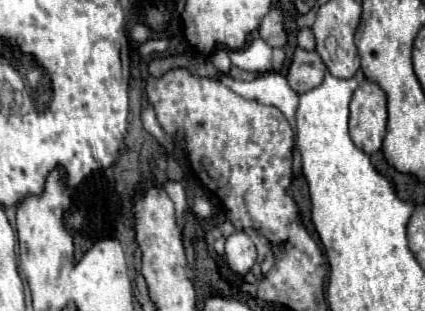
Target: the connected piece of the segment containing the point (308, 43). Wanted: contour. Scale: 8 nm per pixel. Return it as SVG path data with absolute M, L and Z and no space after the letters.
M311 29L299 31L299 47L305 49L305 51L313 51L315 49L315 37L313 37Z

